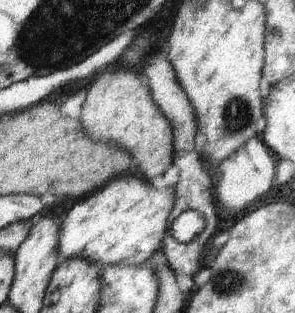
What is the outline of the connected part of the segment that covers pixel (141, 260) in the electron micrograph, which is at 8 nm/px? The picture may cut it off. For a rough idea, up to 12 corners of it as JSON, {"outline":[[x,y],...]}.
{"outline":[[120,176],[64,216],[60,257],[148,264],[176,184]]}

